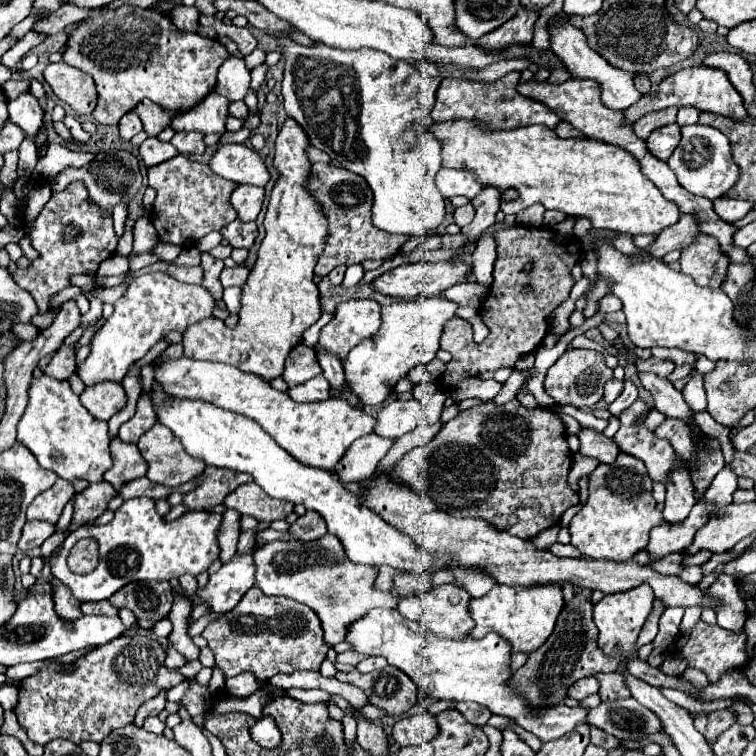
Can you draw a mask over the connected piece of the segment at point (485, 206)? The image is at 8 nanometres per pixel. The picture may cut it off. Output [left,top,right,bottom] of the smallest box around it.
[462,188,500,244]

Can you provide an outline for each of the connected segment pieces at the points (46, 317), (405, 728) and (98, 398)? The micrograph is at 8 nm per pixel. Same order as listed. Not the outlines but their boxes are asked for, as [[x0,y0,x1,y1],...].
[[31,308,56,330],[392,712,438,746],[80,382,126,420]]

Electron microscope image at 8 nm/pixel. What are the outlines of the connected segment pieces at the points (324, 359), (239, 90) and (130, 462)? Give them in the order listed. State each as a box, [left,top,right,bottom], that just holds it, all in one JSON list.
[[316,350,344,388],[216,54,250,100],[104,436,144,490]]

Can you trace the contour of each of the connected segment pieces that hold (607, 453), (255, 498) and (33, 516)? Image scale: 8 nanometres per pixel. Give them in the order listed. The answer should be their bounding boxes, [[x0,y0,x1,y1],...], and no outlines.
[[578,428,620,464],[224,482,294,522],[28,478,76,522]]

